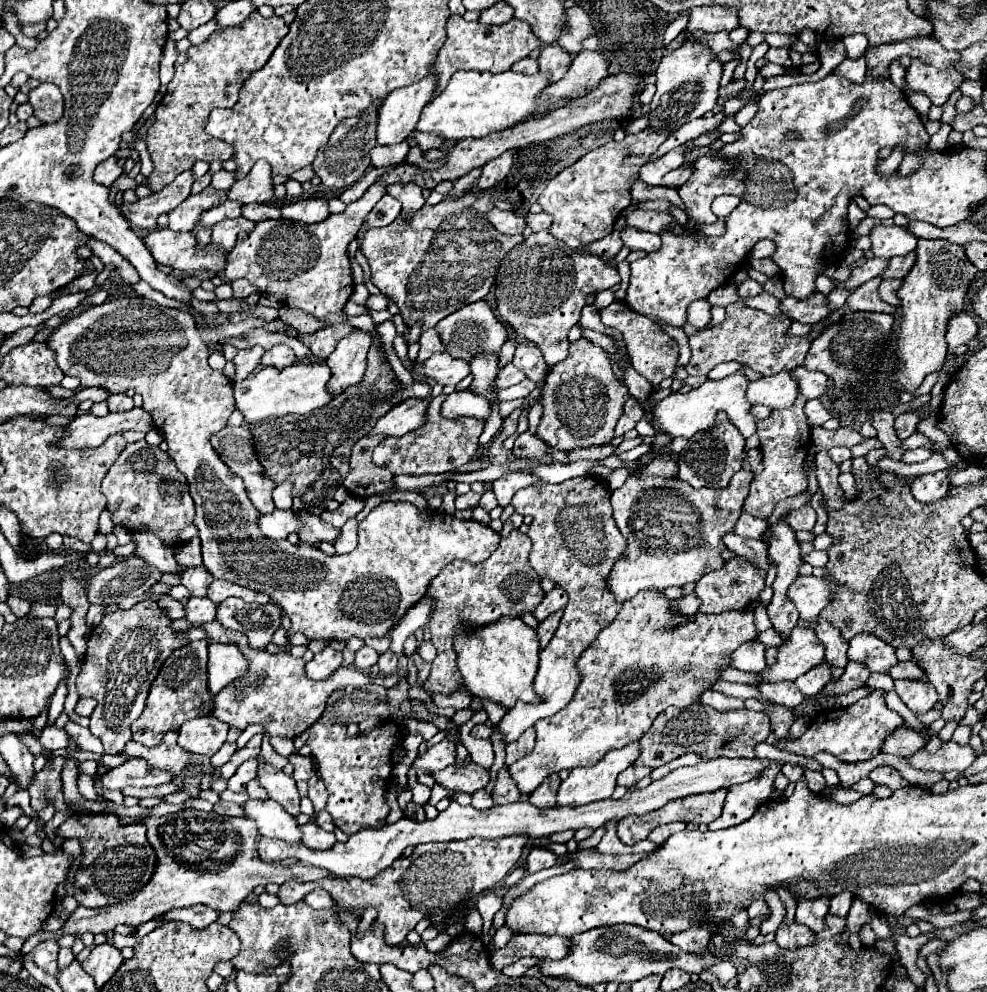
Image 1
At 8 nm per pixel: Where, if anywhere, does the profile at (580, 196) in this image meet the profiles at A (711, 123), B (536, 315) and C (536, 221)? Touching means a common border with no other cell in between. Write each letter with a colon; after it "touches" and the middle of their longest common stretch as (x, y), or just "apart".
A: touches (660, 145)
B: touches (563, 241)
C: touches (551, 216)

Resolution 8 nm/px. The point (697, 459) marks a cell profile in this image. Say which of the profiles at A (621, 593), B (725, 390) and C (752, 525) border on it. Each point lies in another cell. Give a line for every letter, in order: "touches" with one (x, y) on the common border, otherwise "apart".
A: touches (701, 487)
B: touches (715, 426)
C: apart

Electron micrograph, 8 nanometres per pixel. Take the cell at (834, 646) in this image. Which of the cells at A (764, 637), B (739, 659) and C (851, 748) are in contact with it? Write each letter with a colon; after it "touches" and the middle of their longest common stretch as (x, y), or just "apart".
A: apart
B: apart
C: apart

